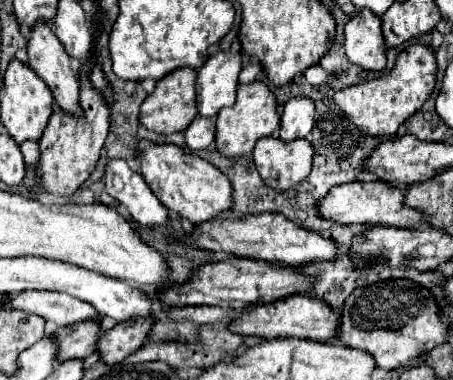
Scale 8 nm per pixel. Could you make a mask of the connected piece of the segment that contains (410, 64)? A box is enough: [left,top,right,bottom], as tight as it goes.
[333,42,437,136]

